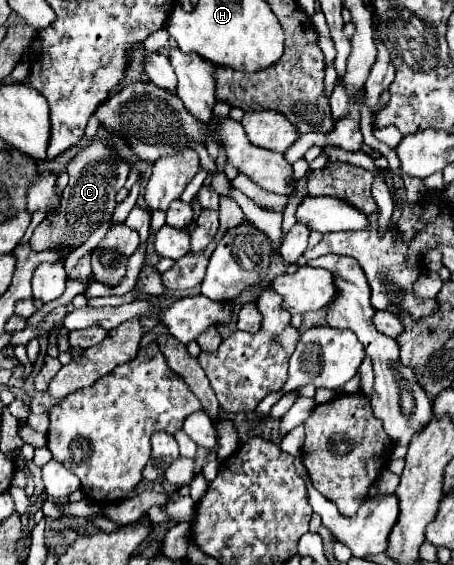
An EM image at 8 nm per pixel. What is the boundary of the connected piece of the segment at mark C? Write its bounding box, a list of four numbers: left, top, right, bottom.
[29,142,129,250]

